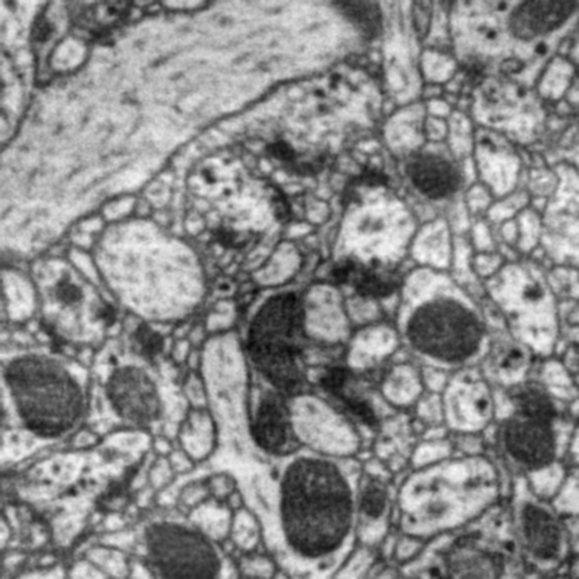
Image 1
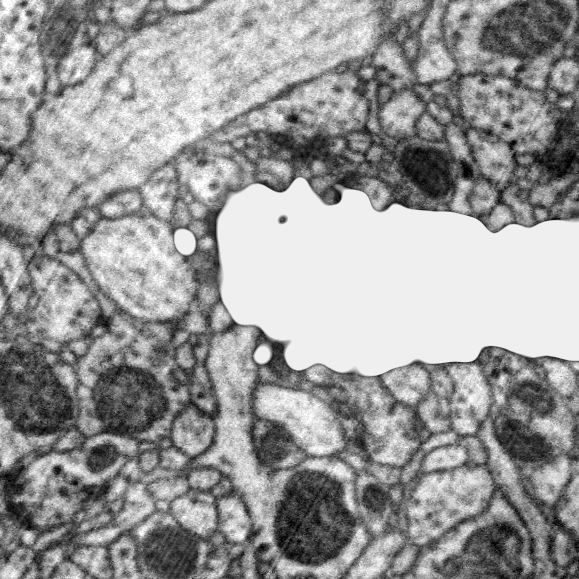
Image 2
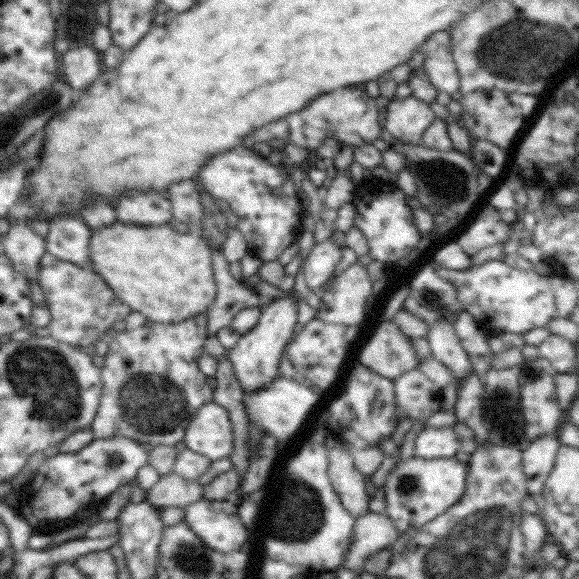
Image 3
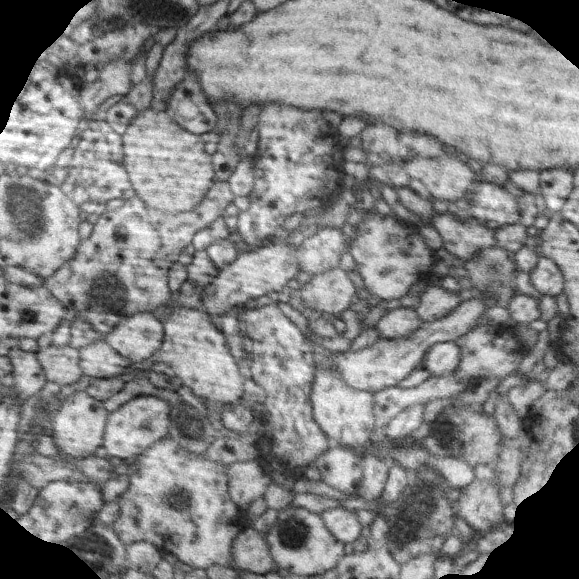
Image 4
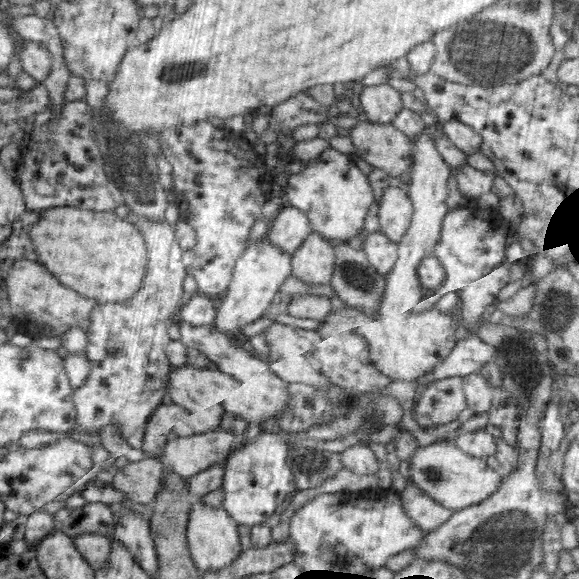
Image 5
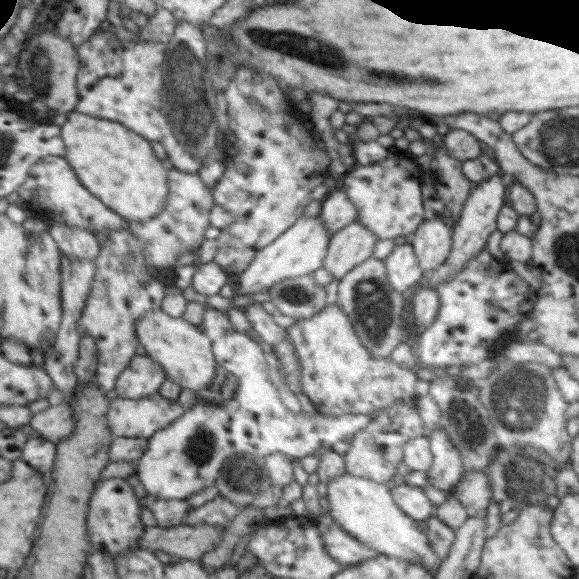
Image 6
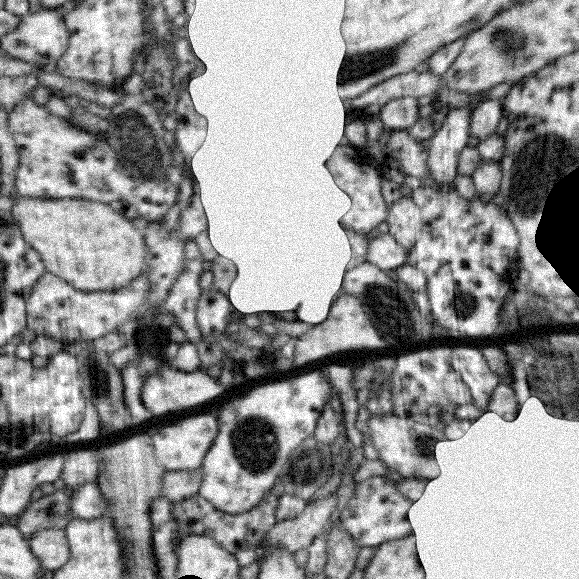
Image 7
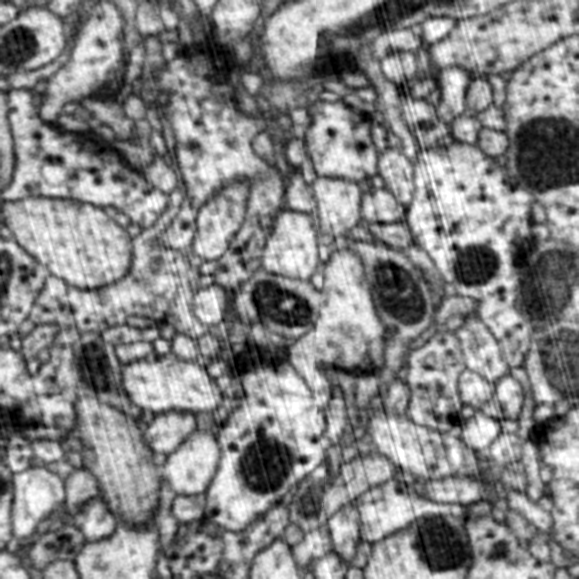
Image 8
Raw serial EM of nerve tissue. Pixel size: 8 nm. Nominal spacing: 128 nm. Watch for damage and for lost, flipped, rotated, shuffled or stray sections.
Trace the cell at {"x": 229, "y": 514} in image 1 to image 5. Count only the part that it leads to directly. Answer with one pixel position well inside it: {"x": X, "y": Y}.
{"x": 214, "y": 543}

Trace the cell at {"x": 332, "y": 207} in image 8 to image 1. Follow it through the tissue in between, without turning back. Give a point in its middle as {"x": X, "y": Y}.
{"x": 325, "y": 320}

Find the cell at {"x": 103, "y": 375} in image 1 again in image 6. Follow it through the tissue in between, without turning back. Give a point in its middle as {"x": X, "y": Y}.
{"x": 132, "y": 277}

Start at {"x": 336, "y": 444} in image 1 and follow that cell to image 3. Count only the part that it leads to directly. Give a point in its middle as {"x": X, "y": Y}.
{"x": 294, "y": 415}

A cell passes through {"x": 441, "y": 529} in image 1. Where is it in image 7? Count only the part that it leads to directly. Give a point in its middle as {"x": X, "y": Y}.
{"x": 413, "y": 449}

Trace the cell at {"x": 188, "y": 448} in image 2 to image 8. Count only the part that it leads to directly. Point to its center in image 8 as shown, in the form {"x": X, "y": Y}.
{"x": 168, "y": 431}

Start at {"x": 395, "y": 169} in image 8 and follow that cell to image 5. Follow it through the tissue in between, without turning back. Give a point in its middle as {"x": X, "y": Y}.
{"x": 395, "y": 210}

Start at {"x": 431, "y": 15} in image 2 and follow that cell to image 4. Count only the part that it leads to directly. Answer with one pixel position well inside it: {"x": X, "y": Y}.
{"x": 554, "y": 187}

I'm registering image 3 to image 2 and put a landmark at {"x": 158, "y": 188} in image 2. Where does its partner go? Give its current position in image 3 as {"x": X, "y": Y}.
{"x": 192, "y": 205}

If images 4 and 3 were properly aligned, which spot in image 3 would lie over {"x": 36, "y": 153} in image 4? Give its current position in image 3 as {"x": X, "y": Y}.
{"x": 9, "y": 316}

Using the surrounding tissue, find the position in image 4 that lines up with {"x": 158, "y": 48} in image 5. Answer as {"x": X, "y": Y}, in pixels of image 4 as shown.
{"x": 324, "y": 13}

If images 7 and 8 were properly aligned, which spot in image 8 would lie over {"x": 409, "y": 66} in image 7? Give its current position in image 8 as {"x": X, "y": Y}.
{"x": 407, "y": 28}

